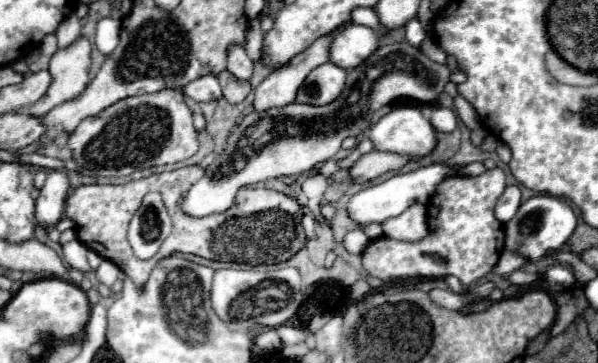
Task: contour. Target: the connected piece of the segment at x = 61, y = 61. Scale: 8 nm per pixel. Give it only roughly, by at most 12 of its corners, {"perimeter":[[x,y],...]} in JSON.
{"perimeter":[[84,36],[56,50],[52,84],[20,112],[46,116],[90,80],[92,46]]}

